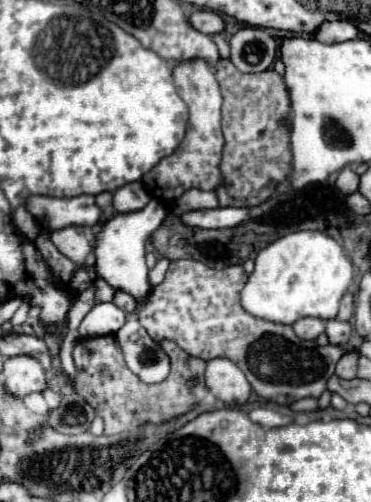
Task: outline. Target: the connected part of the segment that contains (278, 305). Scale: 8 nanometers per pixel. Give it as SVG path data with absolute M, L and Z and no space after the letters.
M297 231L273 241L263 251L259 251L255 259L255 269L241 291L241 305L253 317L275 323L295 323L301 317L319 317L327 321L337 317L339 301L347 293L351 279L353 279L351 259L345 255L343 247L335 239L323 235L321 231Z

